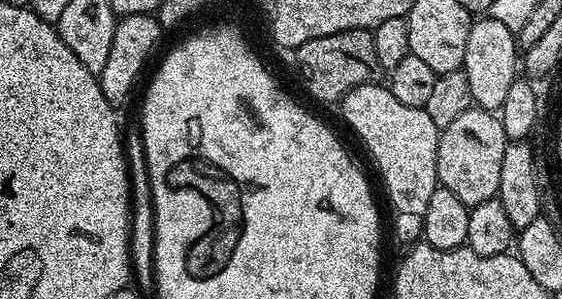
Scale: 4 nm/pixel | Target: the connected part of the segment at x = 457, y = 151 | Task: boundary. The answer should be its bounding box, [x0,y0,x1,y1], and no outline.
[436,107,508,207]

